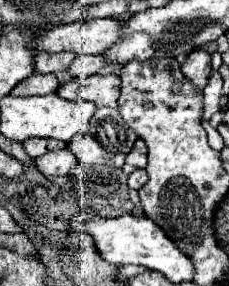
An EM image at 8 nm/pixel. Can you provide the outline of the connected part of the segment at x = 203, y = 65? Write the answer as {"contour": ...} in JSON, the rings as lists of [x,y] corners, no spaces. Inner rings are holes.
{"contour":[[[202,48],[190,52],[180,70],[192,82],[192,86],[202,94],[210,78],[210,54]]]}

